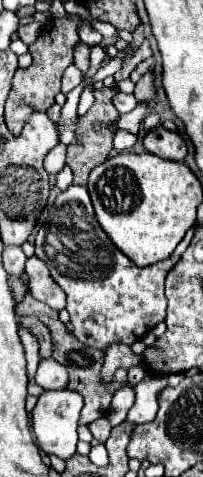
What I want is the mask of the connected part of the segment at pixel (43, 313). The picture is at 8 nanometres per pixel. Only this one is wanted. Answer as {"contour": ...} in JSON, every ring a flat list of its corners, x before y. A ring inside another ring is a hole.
{"contour":[[23,272,21,276,21,282,25,284,25,296,23,296,23,300,17,304,17,316,19,318,23,318,23,316,35,316,35,318,39,318,47,328,49,328,49,332,51,332,51,342,53,342,53,360,57,360,59,364,63,364,63,366,67,366,67,370,69,370,69,390,75,390,75,392,79,392,81,396,83,396,83,410,81,410,81,420,79,420,79,424,83,424,83,426,87,426,87,424,91,424,93,420,97,420,97,418,101,418,101,416,105,416,107,412,109,412,109,406,111,406,111,400,113,400,113,394,119,390,119,388,123,388,125,384,127,384,127,370,117,370,115,372,115,378,113,378,113,382,111,384,103,384,101,382,101,376,99,376,99,372,101,372,101,364,103,364,103,352,101,350,97,350,97,348,91,348,91,346,85,346,85,344,81,344,81,342,77,342,77,338,65,328,65,324,59,320,59,314,55,312,55,310,51,310,49,306,45,306,43,302,39,302,39,300,35,300,33,298,33,294,31,294,31,290,29,290,29,280,27,280,27,274]]}

